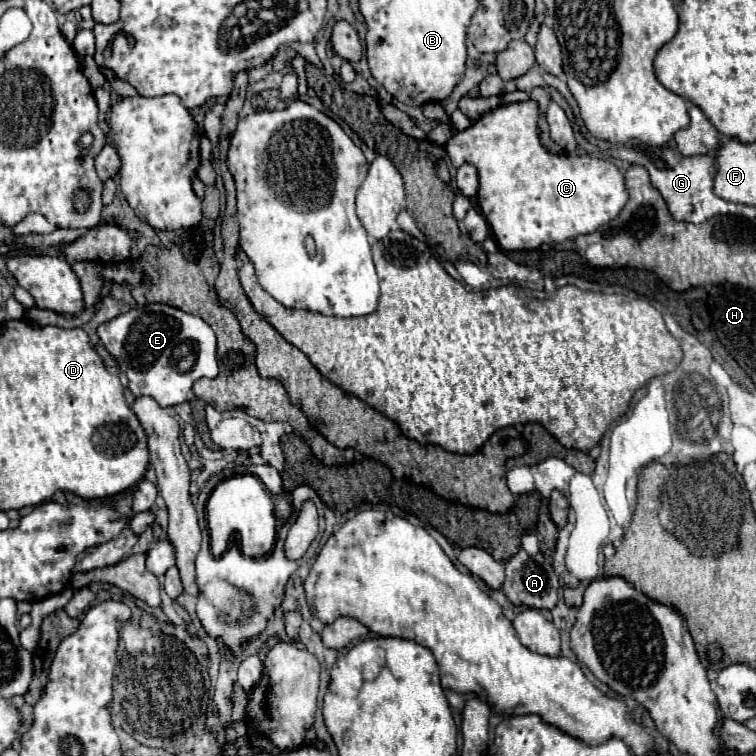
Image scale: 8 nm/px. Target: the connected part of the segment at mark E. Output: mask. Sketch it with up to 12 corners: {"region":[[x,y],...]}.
{"region":[[147,305],[97,335],[131,395],[185,403],[219,373],[199,315]]}

